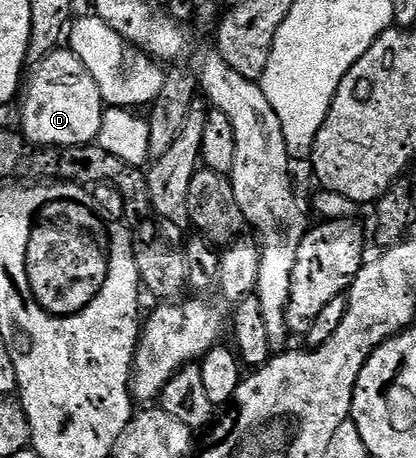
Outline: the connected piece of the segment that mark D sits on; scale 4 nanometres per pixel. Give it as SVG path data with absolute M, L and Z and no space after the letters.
M69 50L52 52L33 68L36 69L32 77L30 72L22 92L24 105L20 108L19 127L23 136L42 148L73 148L93 143L102 126L106 105L90 70Z

